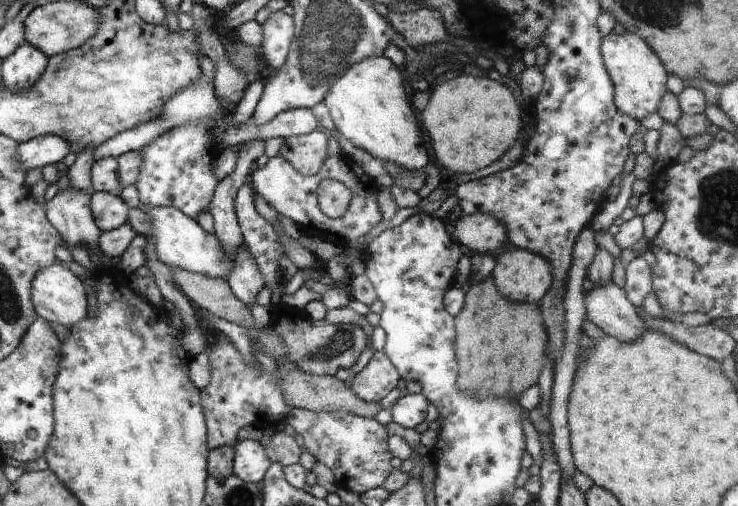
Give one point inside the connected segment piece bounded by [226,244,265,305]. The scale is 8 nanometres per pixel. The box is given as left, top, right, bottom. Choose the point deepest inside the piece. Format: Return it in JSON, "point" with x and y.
{"point":[245,280]}

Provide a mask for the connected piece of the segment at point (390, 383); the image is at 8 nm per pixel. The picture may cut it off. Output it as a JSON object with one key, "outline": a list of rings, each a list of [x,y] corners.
{"outline":[[[383,351],[375,352],[368,364],[352,380],[350,388],[358,398],[379,403],[398,387],[400,376]]]}

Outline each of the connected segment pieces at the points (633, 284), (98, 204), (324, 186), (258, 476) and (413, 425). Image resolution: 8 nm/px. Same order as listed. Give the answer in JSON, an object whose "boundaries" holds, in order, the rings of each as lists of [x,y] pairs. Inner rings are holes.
{"boundaries":[[[[641,255],[626,266],[626,280],[624,280],[623,288],[630,304],[636,310],[640,310],[645,298],[650,293],[652,283],[650,266]]],[[[93,192],[93,218],[101,232],[116,230],[128,221],[128,208],[124,206],[118,194],[110,192]]],[[[322,180],[315,193],[320,211],[330,219],[340,219],[346,215],[352,194],[342,182]]],[[[244,440],[235,446],[233,474],[243,482],[260,485],[270,466],[270,458],[259,442]]],[[[421,393],[402,396],[391,407],[392,421],[408,429],[422,429],[429,401]]]]}

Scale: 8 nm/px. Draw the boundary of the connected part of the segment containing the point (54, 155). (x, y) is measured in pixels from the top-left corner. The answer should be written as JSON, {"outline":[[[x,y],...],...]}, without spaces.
{"outline":[[[55,135],[34,138],[21,145],[19,159],[25,170],[42,169],[46,165],[58,164],[70,153],[70,144]]]}

